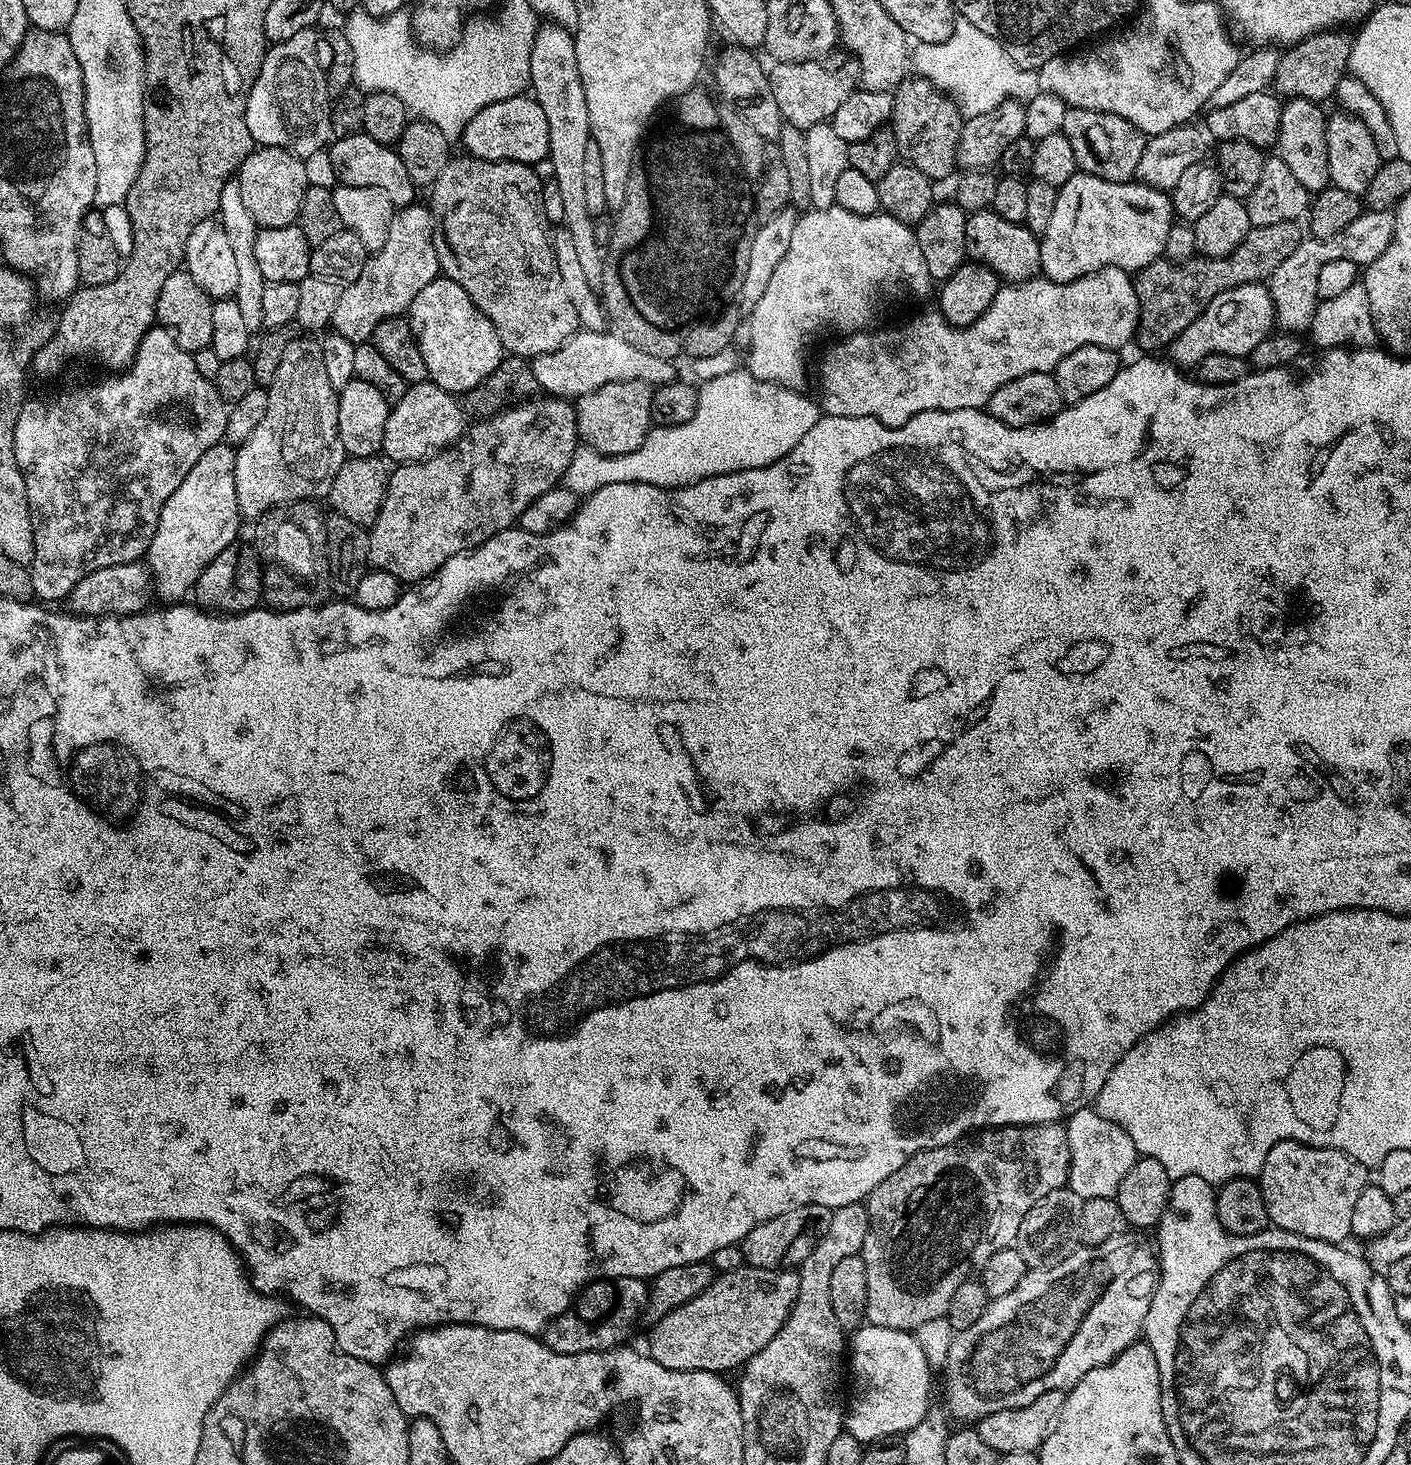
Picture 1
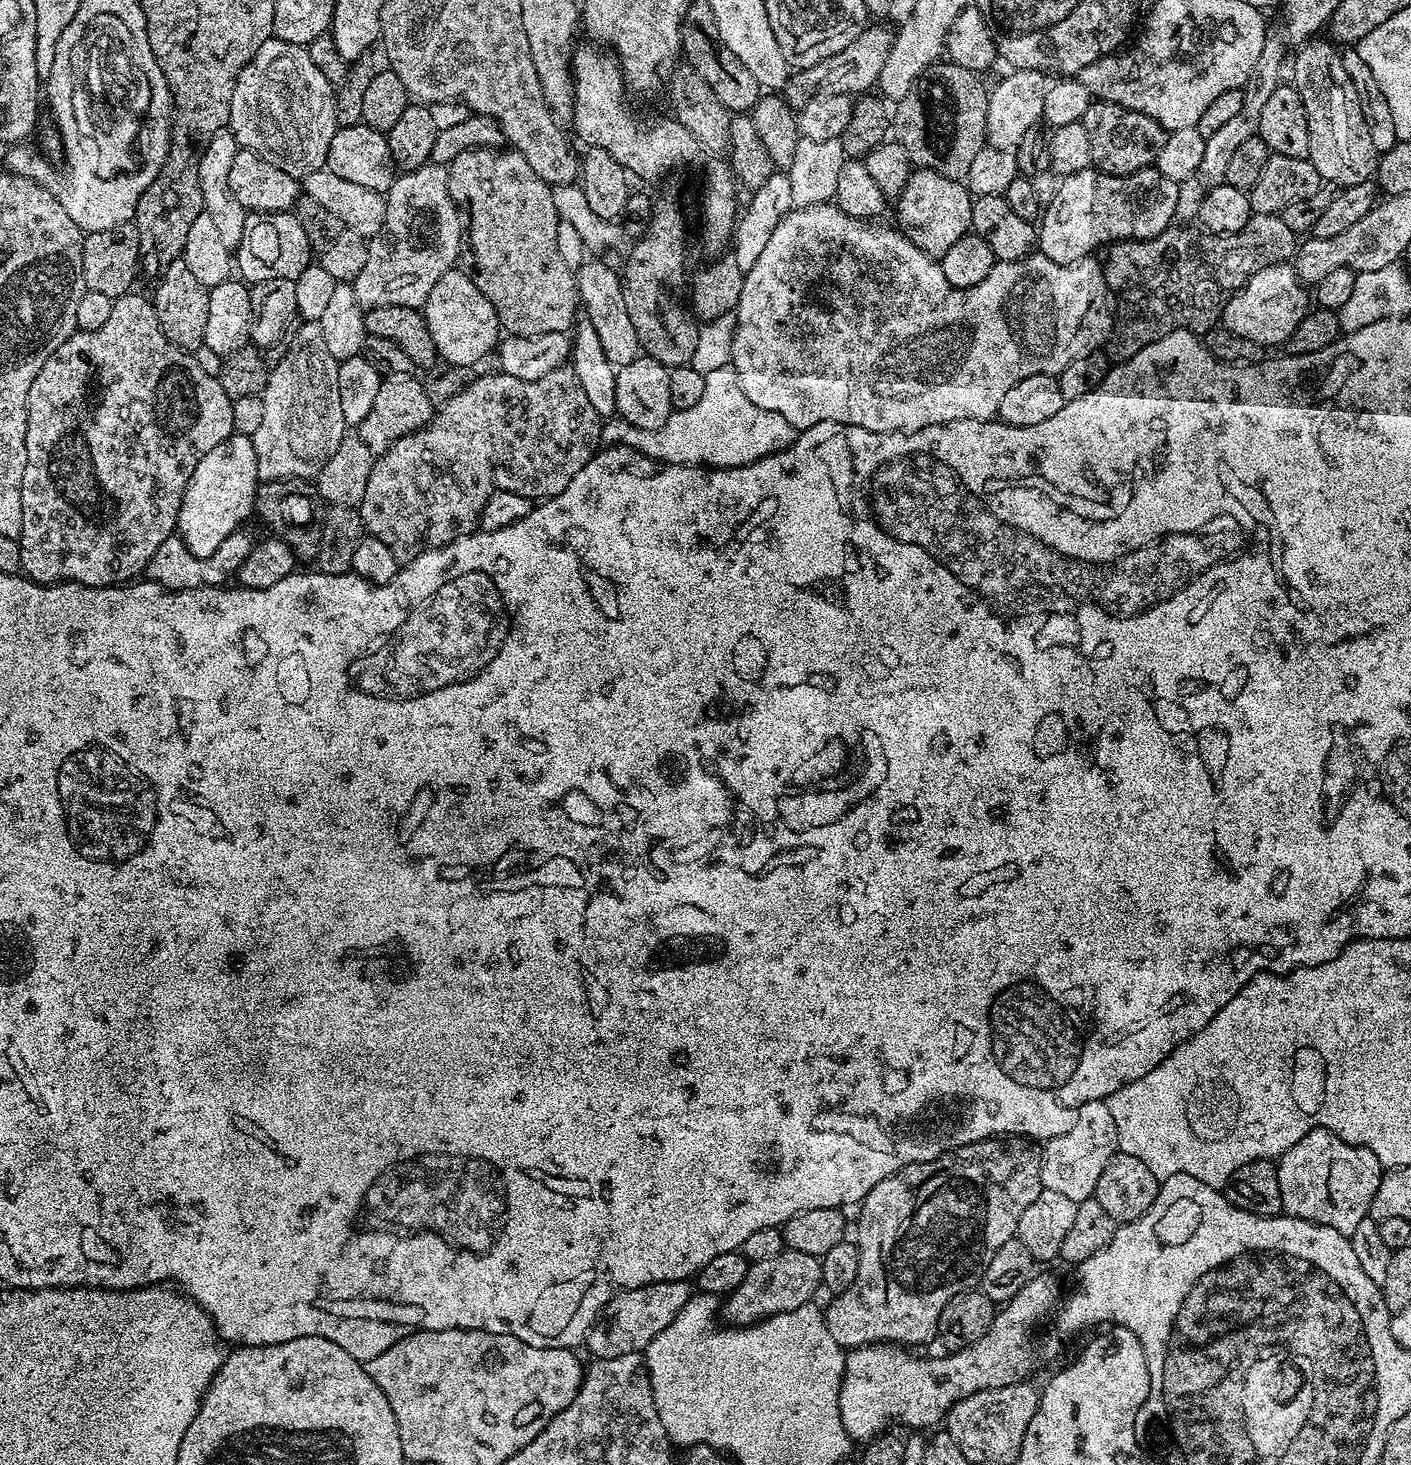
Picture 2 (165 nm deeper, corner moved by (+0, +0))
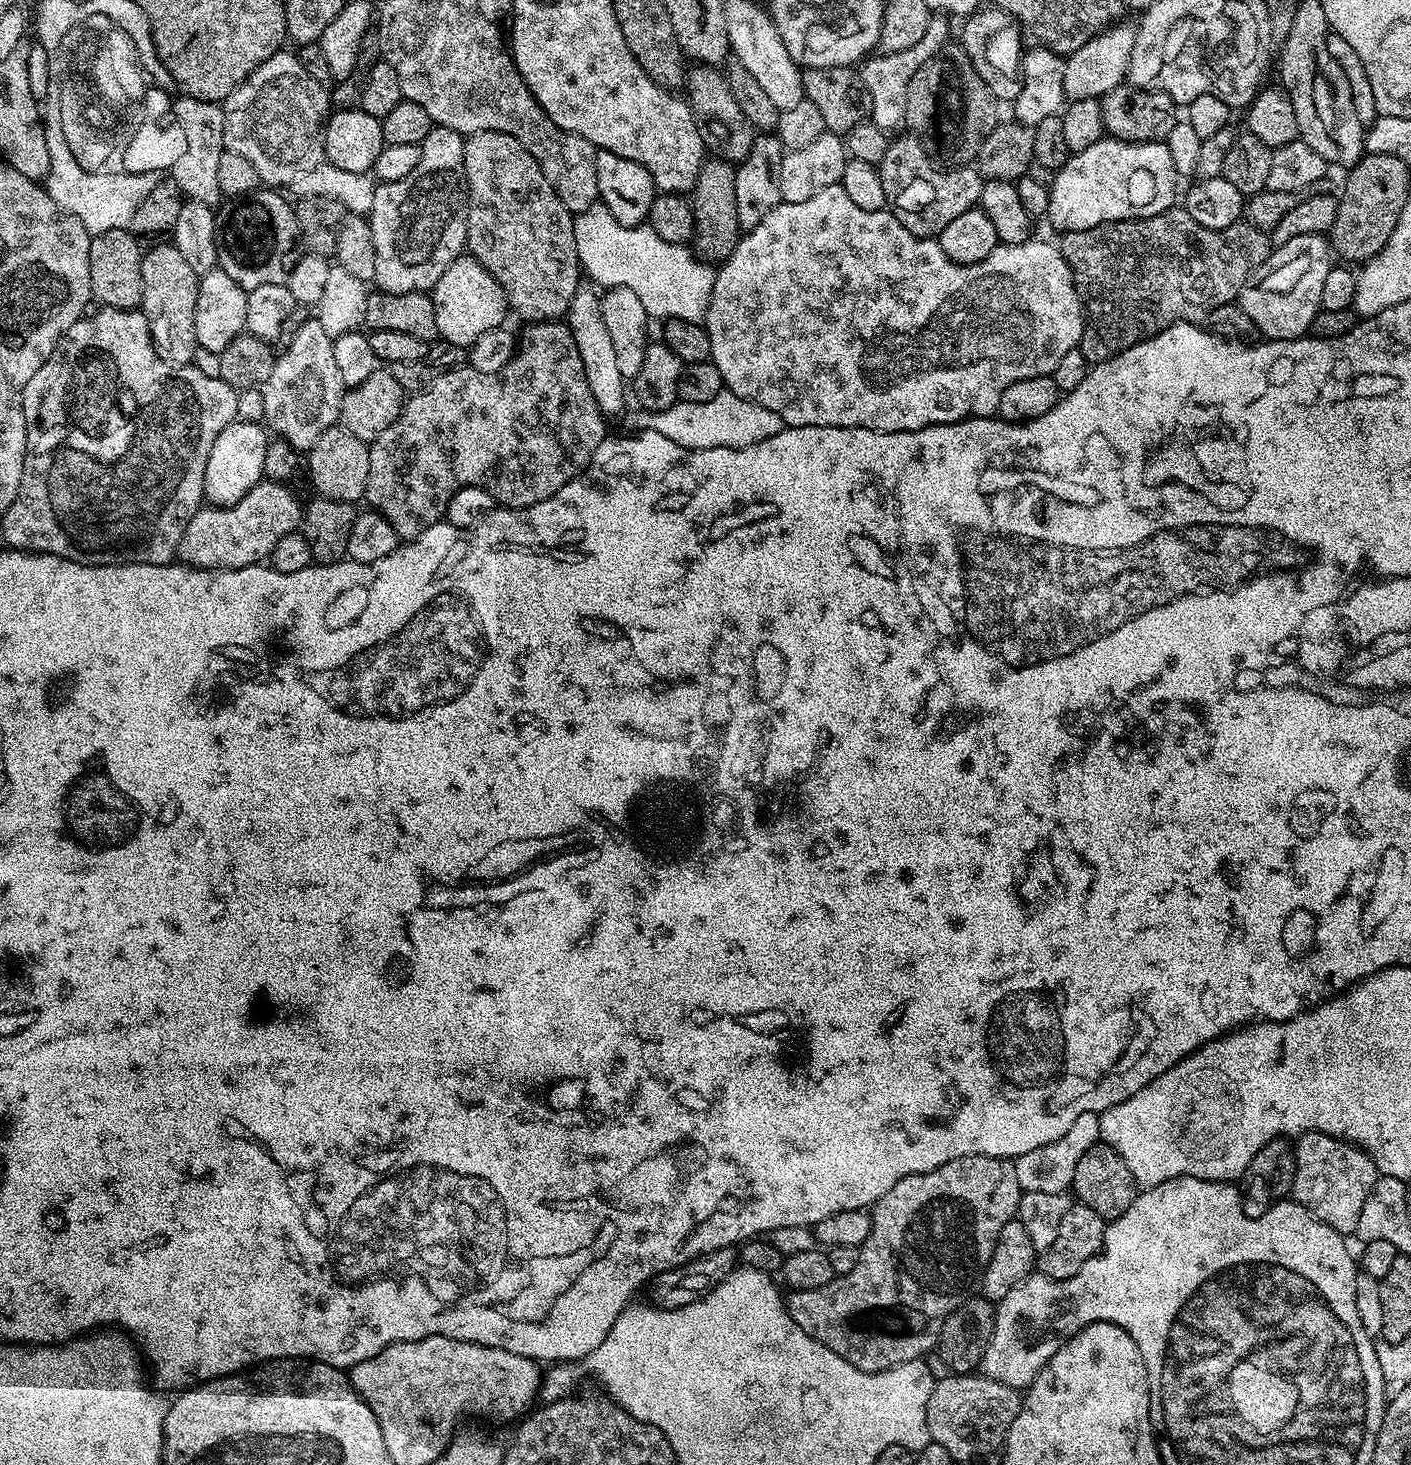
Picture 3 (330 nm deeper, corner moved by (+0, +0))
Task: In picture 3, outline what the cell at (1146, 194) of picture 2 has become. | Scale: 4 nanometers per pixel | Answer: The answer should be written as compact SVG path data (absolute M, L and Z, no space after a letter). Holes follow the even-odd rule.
M1105 138L1094 142L1094 146L1086 146L1086 150L1071 153L1066 163L1053 175L1048 190L1050 206L1046 220L1057 228L1057 233L1063 234L1074 230L1090 230L1099 224L1119 220L1150 218L1154 214L1162 214L1177 203L1176 183L1178 177L1174 170L1174 158L1170 158L1167 143L1158 140L1126 142Z

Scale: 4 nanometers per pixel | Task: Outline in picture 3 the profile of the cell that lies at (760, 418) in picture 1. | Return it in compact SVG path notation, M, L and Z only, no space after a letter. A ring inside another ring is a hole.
M727 390L720 392L718 398L710 398L710 402L677 402L661 412L640 410L637 413L637 429L666 434L670 442L678 442L678 446L690 450L754 446L754 442L774 438L774 434L786 427L774 410L766 410L766 406L738 398L738 394Z

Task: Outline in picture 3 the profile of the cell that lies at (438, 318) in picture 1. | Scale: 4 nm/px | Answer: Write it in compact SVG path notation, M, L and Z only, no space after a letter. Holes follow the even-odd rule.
M462 254L450 266L446 266L446 274L438 278L438 282L430 289L434 302L434 314L438 314L439 339L446 344L471 346L475 340L482 338L486 330L494 330L505 323L510 316L508 299L502 286L470 254Z

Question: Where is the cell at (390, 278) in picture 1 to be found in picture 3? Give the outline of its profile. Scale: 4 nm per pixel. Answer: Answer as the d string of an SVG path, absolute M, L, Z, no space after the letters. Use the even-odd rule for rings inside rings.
M433 126L430 134L426 134L424 139L418 166L414 166L414 170L410 170L410 174L406 174L406 178L398 178L398 182L377 183L374 190L374 206L370 213L370 223L374 234L374 274L376 275L374 284L379 291L393 292L394 294L428 292L438 282L438 278L442 278L442 274L446 274L446 266L450 266L450 262L457 260L465 251L468 243L468 194L464 183L464 141L465 137L454 130Z

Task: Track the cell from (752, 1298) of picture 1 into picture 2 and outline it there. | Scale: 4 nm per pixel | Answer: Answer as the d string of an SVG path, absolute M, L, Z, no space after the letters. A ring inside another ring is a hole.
M793 1248L787 1249L774 1258L749 1264L746 1278L738 1290L729 1292L722 1304L722 1316L729 1325L747 1326L767 1316L782 1314L786 1310L798 1310L798 1306L813 1303L816 1291L822 1288L822 1266L820 1257L802 1254Z

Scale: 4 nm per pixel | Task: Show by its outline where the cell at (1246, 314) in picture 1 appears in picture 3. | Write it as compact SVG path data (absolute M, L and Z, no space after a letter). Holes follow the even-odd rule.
M1323 235L1290 238L1290 242L1269 251L1266 262L1262 262L1262 266L1254 269L1252 277L1244 283L1244 288L1239 294L1239 306L1242 310L1246 310L1250 322L1258 326L1261 337L1270 340L1297 340L1311 329L1314 318L1320 313L1322 285L1324 285L1326 274L1333 266L1334 260L1330 255L1330 244Z

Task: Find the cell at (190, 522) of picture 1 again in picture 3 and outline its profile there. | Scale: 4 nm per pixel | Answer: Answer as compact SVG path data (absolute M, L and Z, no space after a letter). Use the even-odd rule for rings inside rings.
M235 419L214 438L210 458L206 458L204 475L204 499L217 508L229 508L234 502L246 498L246 494L264 479L264 459L270 436L260 424Z

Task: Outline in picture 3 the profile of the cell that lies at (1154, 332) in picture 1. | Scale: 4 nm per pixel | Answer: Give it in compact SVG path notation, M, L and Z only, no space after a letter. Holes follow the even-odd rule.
M1183 206L1170 207L1150 218L1119 220L1099 224L1090 230L1065 232L1059 239L1060 253L1070 266L1074 286L1084 303L1086 319L1079 350L1089 365L1114 358L1130 346L1175 324L1207 321L1210 310L1233 303L1239 297L1244 283L1252 277L1254 269L1266 262L1270 251L1269 233L1261 228L1241 222L1222 230L1210 230L1206 226L1198 226Z

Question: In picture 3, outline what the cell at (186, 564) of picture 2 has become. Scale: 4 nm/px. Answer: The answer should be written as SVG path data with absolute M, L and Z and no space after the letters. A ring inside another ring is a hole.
M263 479L246 498L229 508L202 506L190 518L182 542L178 542L177 557L194 568L245 568L267 561L279 540L301 527L302 500L300 504L292 490L289 485Z

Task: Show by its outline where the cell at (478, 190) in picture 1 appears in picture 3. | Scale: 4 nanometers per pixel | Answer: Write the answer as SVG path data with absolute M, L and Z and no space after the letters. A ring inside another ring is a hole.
M494 130L475 132L473 136L467 137L464 141L464 183L468 194L467 251L478 262L482 262L482 266L486 266L489 274L499 282L508 299L509 309L515 315L517 312L524 322L559 321L568 311L571 299L582 285L582 269L578 258L578 246L574 246L574 213L566 210L566 206L562 206L562 198L558 198L558 194L554 194L554 186L550 186L550 182L546 182L546 174L542 174L542 166L538 166L538 162L530 154L530 150L526 150L526 146L522 146L522 142L518 142L518 138Z

